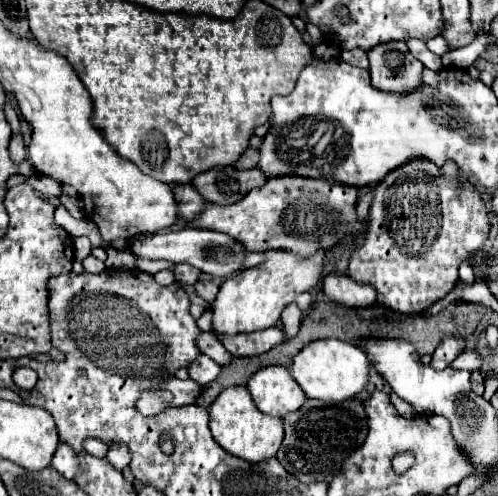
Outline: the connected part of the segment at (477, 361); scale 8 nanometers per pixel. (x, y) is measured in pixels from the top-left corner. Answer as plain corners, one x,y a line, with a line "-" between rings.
466,350
458,356
456,362
452,362
452,368
458,370
480,370
482,368
482,356
476,350

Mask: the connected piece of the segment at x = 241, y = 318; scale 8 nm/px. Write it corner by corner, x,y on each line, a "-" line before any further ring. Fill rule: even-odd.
320,250
312,258
300,258
294,252
266,252
266,264
258,268
250,268
238,272
236,276
222,282
216,300
210,304
212,308
212,332
220,334
250,334
256,330
264,330
276,326
282,310
294,302
294,298
302,292
308,292
318,286
322,278
322,260
324,252

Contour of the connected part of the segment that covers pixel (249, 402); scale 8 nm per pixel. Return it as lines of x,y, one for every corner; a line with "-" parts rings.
246,386
226,388
208,408
208,412
210,412
210,432
226,452
248,462
264,462
276,456
284,438
282,420
260,412

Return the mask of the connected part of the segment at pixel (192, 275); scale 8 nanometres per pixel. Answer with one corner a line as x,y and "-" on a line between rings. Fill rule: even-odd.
178,264
174,268
174,276
178,282
184,282
184,284
194,284
200,276
200,270
192,268
190,264

